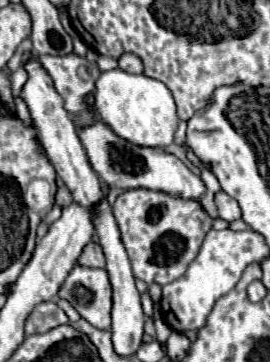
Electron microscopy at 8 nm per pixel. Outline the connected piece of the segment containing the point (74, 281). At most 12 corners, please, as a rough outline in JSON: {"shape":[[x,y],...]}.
{"shape":[[75,266],[59,290],[95,328],[111,326],[107,270]]}

